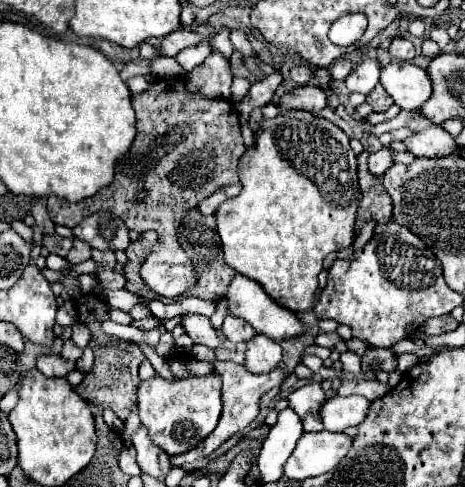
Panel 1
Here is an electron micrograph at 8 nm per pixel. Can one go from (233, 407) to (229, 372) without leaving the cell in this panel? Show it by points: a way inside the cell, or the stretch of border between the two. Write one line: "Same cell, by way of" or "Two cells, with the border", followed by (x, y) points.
Same cell, by way of (229, 390)

